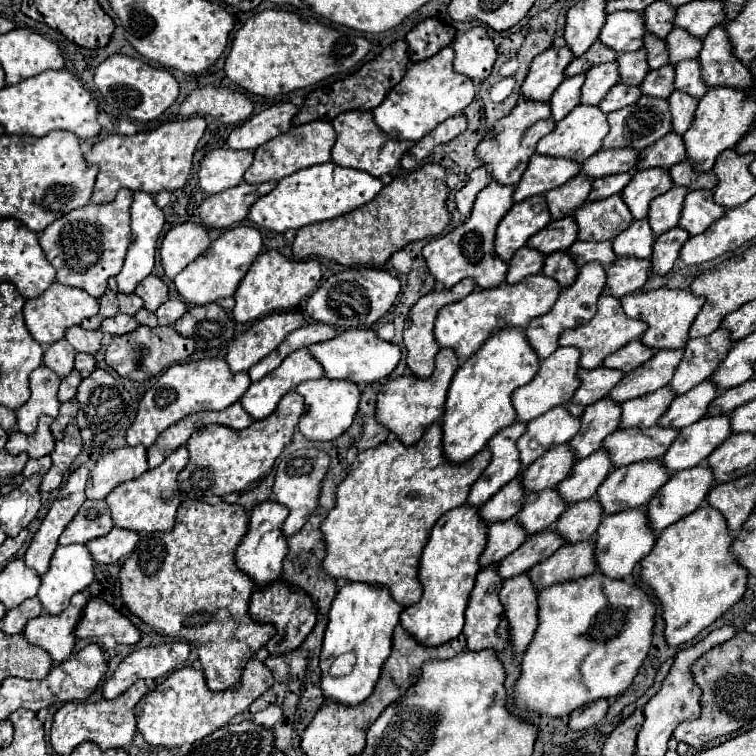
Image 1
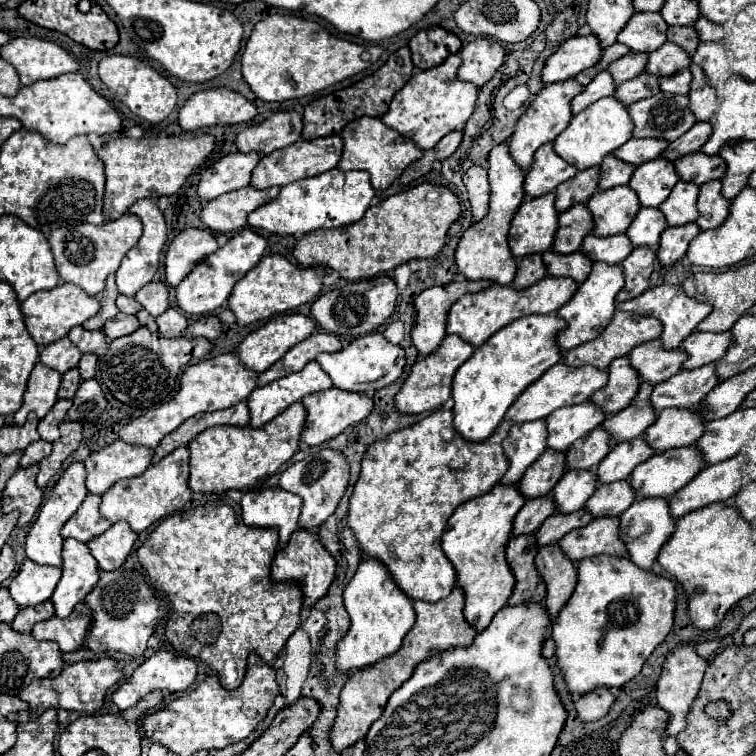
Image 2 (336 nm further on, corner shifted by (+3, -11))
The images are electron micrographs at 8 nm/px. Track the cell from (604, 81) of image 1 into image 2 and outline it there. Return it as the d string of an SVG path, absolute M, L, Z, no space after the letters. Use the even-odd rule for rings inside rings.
M629 52L627 56L615 60L615 64L611 64L611 68L609 68L609 72L613 74L615 84L627 82L627 80L639 76L641 72L645 72L647 56L649 54L643 54L643 52Z

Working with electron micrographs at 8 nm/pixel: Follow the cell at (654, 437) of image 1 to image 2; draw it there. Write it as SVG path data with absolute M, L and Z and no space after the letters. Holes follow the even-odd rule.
M665 408L653 426L647 428L645 440L655 452L693 446L705 432L705 420L697 408Z

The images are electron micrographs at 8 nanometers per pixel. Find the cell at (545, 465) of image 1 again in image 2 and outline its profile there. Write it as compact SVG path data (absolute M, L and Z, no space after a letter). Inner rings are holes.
M595 428L591 434L583 436L577 444L567 450L567 468L589 470L593 464L597 466L609 454L611 434L603 428Z

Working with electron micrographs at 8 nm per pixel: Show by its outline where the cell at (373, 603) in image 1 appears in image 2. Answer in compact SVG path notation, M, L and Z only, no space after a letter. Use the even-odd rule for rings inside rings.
M365 556L343 590L343 606L349 612L351 628L337 644L337 668L339 672L355 672L373 662L395 654L401 648L405 634L415 624L413 600L395 584L389 570L377 558Z

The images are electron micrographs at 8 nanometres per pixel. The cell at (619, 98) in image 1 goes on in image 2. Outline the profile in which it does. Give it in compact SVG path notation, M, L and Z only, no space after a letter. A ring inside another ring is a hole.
M643 72L637 78L619 84L619 88L615 90L615 98L619 102L623 102L625 106L629 106L629 104L643 100L647 96L653 96L657 92L659 92L659 76Z

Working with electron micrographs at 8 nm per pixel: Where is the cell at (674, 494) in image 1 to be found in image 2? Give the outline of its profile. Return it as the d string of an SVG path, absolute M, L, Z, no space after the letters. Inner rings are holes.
M737 454L719 464L705 466L685 488L675 492L669 502L671 516L681 518L697 508L709 506L711 502L725 502L733 498L743 486L743 464L745 456Z

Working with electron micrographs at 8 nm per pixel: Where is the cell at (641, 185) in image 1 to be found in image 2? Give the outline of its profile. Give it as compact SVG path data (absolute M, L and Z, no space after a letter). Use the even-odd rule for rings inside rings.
M657 158L639 166L629 186L637 192L639 202L643 206L659 206L661 202L667 200L675 182L679 182L679 174L673 162Z

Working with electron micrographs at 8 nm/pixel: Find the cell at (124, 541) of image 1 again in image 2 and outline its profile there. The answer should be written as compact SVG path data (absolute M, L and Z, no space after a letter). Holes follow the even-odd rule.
M119 522L119 524L113 524L101 536L95 536L87 546L89 546L93 558L97 560L99 568L115 570L129 556L135 540L137 540L137 534L129 528L129 524Z

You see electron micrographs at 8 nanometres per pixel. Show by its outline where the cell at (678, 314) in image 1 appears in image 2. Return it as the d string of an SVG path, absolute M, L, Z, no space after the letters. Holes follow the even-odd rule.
M661 284L661 286L655 286L655 288L649 288L647 292L643 292L641 296L633 298L633 300L627 300L627 302L619 302L617 304L617 310L625 310L625 312L635 312L635 314L645 314L645 316L653 316L657 320L663 322L663 334L661 334L661 342L663 342L663 348L667 350L673 350L673 348L679 348L681 342L695 332L697 324L701 320L705 320L705 316L711 314L711 306L709 304L703 304L703 302L697 302L695 298L689 298L681 286L671 286L671 284Z

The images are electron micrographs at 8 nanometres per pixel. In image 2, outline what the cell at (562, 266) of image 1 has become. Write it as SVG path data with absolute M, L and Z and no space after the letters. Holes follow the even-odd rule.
M553 250L543 252L543 262L547 266L547 274L551 276L569 276L575 282L583 282L589 272L593 262L583 256L583 252L573 252L573 254L557 254Z

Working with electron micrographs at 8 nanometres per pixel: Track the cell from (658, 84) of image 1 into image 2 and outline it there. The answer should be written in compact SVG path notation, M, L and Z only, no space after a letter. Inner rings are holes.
M689 68L661 78L661 90L671 92L671 94L687 94L689 84L691 84L691 70Z

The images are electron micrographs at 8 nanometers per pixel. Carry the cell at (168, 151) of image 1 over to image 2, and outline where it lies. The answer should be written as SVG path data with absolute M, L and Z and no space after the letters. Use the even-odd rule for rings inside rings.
M209 134L191 138L127 138L119 136L109 140L97 154L105 162L105 206L103 212L109 220L123 216L133 202L141 198L157 200L159 196L175 194L187 180L187 176L203 164L203 160L213 152L215 138Z

